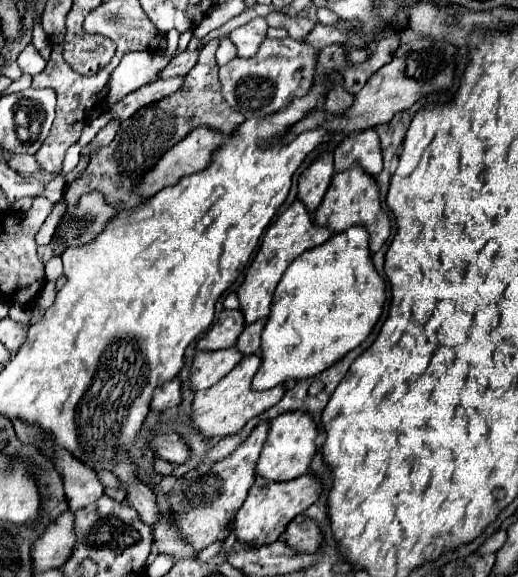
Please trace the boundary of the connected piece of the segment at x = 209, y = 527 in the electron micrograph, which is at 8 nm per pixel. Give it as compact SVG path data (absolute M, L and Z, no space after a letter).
M260 421L250 437L228 457L208 467L206 473L184 475L178 479L178 485L170 491L172 511L176 527L182 531L182 537L194 545L196 551L202 551L214 541L222 541L232 531L236 511L242 507L250 487L256 481L256 461L262 453L264 441L270 431L270 421Z

